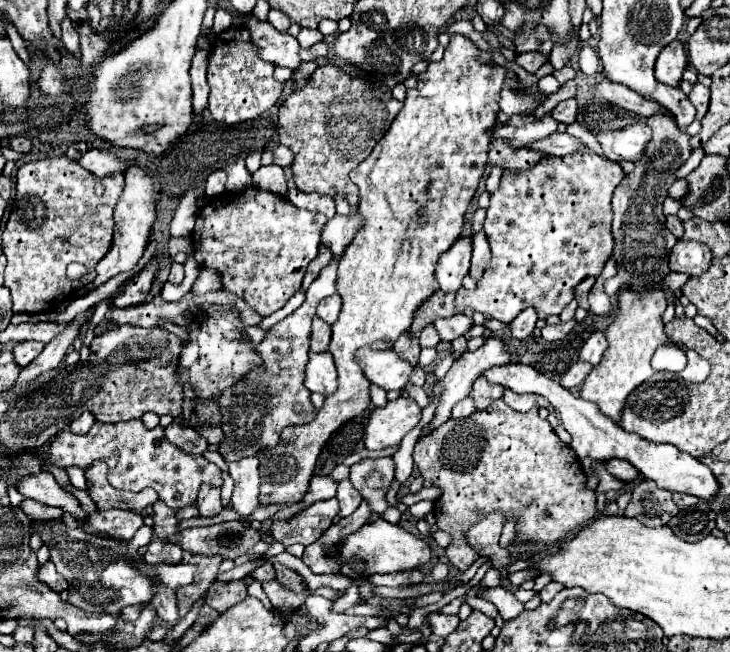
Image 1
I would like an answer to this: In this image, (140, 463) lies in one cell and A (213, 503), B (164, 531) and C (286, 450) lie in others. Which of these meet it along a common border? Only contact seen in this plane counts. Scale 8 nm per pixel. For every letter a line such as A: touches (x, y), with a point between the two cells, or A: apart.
A: touches (202, 486)
B: touches (167, 505)
C: apart

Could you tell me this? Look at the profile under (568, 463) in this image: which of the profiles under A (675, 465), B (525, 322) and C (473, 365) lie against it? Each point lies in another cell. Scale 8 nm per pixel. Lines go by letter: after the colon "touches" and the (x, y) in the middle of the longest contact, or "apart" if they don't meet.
A: touches (574, 452)
B: apart
C: touches (441, 424)

